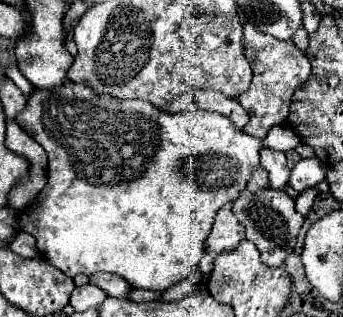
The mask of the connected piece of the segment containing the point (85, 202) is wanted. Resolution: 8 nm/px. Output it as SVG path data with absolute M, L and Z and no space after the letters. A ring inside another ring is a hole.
M70 81L62 83L56 89L34 89L26 101L26 107L16 115L16 123L32 139L36 139L44 147L44 151L48 153L48 185L38 195L38 199L32 203L32 207L24 209L18 215L20 231L30 233L36 239L36 247L38 247L40 255L44 255L56 269L60 269L68 277L76 277L78 273L92 275L98 271L106 271L106 273L120 275L122 279L126 279L126 283L130 287L150 289L150 291L166 291L174 283L178 283L194 273L194 269L198 267L198 263L204 255L204 241L212 229L216 211L220 207L224 207L226 203L232 203L232 199L236 199L240 195L240 191L246 189L246 183L248 183L252 171L258 167L258 153L262 149L290 151L300 143L296 133L288 125L276 125L276 127L272 127L268 137L256 139L256 137L250 137L250 135L242 133L240 129L236 129L220 113L202 111L202 109L186 109L180 113L166 113L162 109L152 107L152 103L148 103L148 101L140 101L140 99L120 101L120 99L114 99L110 95L96 95L88 87L78 85L78 83L70 83ZM56 141L66 141L66 147L58 145Z

